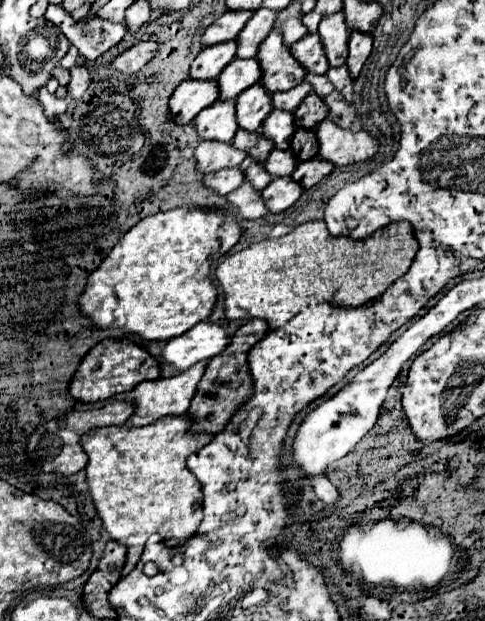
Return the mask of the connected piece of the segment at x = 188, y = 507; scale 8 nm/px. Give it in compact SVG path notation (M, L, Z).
M163 417L151 425L145 427L101 427L101 429L91 429L85 433L79 441L83 451L87 453L87 485L89 485L89 495L93 499L93 505L97 509L99 519L103 521L103 529L113 537L113 541L127 545L127 561L123 565L121 575L127 575L139 561L145 541L157 533L163 537L163 543L167 547L175 547L185 543L197 529L197 525L203 519L201 513L201 499L203 493L199 489L199 481L191 475L187 469L185 461L191 453L201 449L211 441L211 435L207 433L197 433L191 435L187 433L191 423L187 417Z

